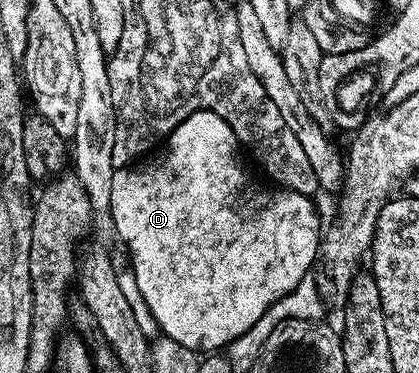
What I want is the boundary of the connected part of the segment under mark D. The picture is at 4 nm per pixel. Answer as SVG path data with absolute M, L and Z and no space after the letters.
M198 110L185 116L185 120L181 120L181 124L177 124L177 128L173 128L167 135L166 145L167 151L160 158L153 159L152 162L143 160L138 164L116 169L113 176L113 192L111 193L111 215L113 216L115 233L118 241L123 241L127 245L128 252L131 253L131 270L135 273L135 286L139 289L139 294L143 297L148 312L155 317L156 324L163 329L160 331L166 337L177 340L177 344L185 344L190 350L219 352L237 340L243 333L249 332L271 305L275 304L277 300L281 300L286 294L293 293L302 278L312 273L319 256L321 241L319 214L315 211L314 204L311 203L314 201L308 195L299 194L295 190L282 188L262 190L261 187L254 186L251 183L250 172L243 167L243 162L239 159L239 153L241 153L239 135L221 116L217 116L217 112Z

